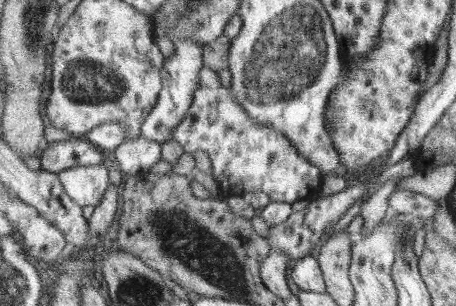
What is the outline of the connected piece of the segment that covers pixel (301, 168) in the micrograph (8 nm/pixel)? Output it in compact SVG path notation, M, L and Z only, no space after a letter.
M203 67L200 76L199 89L193 93L193 105L189 107L189 113L185 114L185 120L173 129L172 140L182 144L185 151L190 153L202 150L208 154L212 176L219 185L222 197L242 197L245 193L259 191L268 195L272 202L285 202L292 205L298 200L311 199L318 195L324 176L321 170L313 166L309 158L305 158L285 134L261 122L257 124L257 120L245 110L245 106L241 106L241 103L235 100L232 88L224 88L221 85L217 70Z

